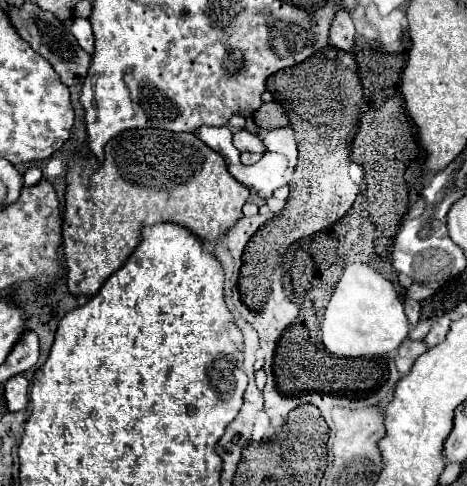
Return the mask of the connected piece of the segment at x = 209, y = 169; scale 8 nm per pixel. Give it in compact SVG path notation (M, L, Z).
M139 128L139 130L125 130L121 134L117 134L115 138L111 138L109 146L105 148L105 160L103 162L97 162L97 158L89 152L89 154L75 154L71 158L71 164L69 164L69 170L67 170L67 180L65 180L65 214L63 214L63 252L65 252L65 260L67 260L67 268L69 268L69 274L67 274L67 286L69 286L69 292L75 294L75 296L83 296L83 294L95 294L103 282L123 266L123 262L127 260L127 256L135 250L135 246L139 244L141 240L141 230L143 226L147 224L157 224L157 222L175 222L175 224L181 224L189 230L193 230L193 234L201 236L203 240L215 240L221 232L229 230L243 214L241 214L241 208L243 204L247 202L249 198L249 188L243 186L241 182L237 182L227 166L225 166L225 160L211 148L207 148L195 134L191 132L169 132L169 130L159 130L159 128Z

